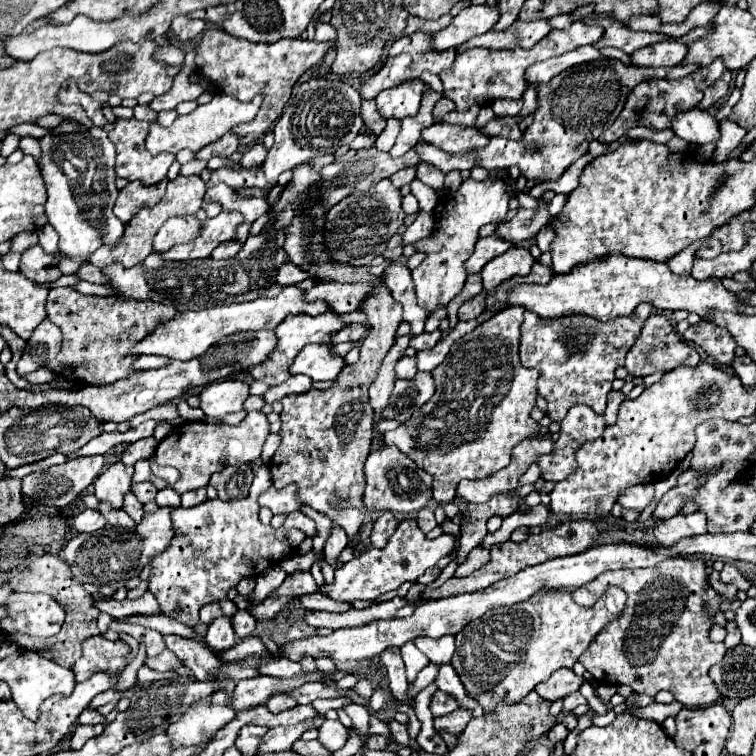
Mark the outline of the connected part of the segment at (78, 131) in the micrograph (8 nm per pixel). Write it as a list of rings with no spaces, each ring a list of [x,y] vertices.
[[[64,121],[58,127],[50,129],[50,133],[40,139],[40,149],[42,155],[38,161],[38,169],[48,193],[46,215],[48,215],[48,223],[60,235],[60,253],[64,253],[66,257],[90,257],[100,245],[118,243],[124,233],[124,225],[112,213],[114,201],[118,197],[118,189],[116,189],[116,171],[114,171],[116,149],[110,143],[108,133],[102,127],[84,127]]]

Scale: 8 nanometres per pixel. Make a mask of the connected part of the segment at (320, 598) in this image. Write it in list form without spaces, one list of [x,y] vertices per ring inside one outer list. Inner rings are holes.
[[[320,591],[300,597],[300,603],[308,611],[334,611],[334,613],[340,613],[340,611],[348,611],[350,609],[348,603],[336,603],[336,601],[328,599],[326,595],[322,595]]]

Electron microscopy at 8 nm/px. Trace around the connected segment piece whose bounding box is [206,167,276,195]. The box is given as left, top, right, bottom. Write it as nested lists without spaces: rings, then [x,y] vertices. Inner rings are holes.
[[[252,167],[252,169],[216,169],[210,177],[210,181],[206,183],[206,187],[214,187],[218,183],[226,183],[232,189],[240,189],[240,187],[258,187],[262,191],[266,191],[266,195],[270,193],[270,189],[276,183],[268,183],[268,179],[262,173],[262,167]]]

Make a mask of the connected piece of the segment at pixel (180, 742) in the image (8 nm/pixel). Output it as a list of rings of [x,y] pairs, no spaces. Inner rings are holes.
[[[208,701],[196,703],[196,707],[190,707],[182,715],[182,719],[178,719],[176,723],[172,723],[172,727],[168,727],[168,735],[172,737],[172,745],[176,749],[198,745],[204,737],[214,735],[234,717],[236,713],[230,707],[212,705]]]

